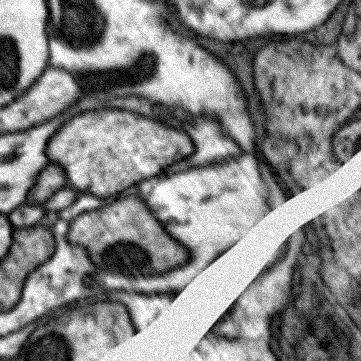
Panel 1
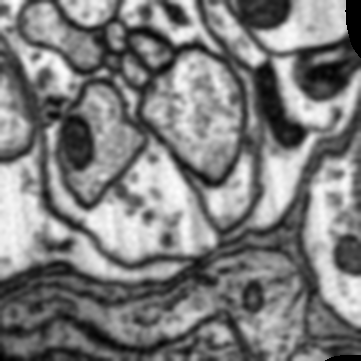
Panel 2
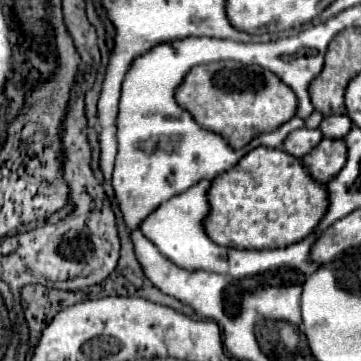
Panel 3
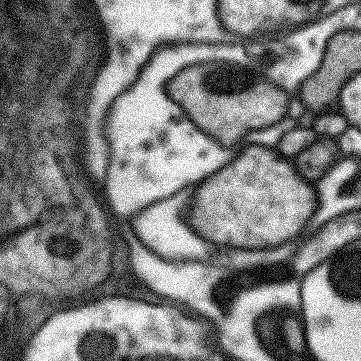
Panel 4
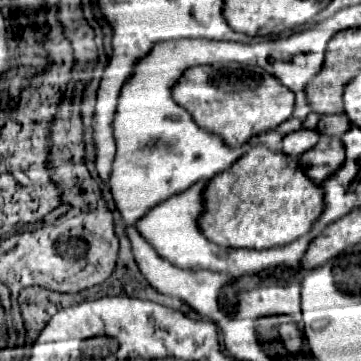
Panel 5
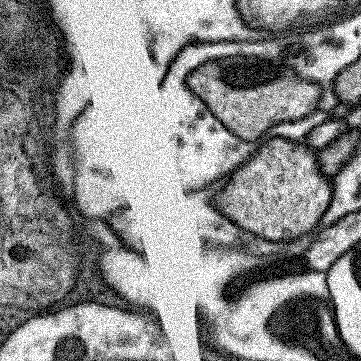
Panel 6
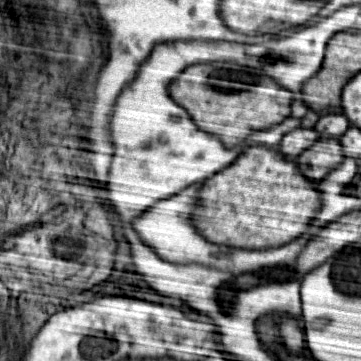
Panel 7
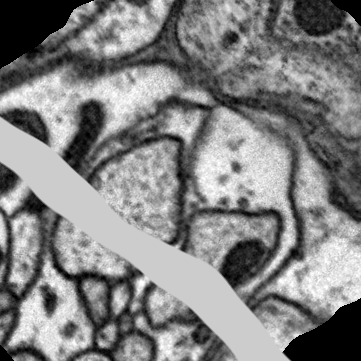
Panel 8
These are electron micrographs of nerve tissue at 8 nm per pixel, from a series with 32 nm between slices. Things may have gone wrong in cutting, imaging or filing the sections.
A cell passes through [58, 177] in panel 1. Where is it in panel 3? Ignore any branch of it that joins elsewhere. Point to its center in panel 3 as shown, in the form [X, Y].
[331, 156]

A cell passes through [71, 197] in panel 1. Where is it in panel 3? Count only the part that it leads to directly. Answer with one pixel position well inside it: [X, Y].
[301, 142]

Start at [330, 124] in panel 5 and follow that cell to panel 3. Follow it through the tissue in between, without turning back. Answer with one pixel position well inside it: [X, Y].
[339, 126]

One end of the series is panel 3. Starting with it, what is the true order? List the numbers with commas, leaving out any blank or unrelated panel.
3, 5, 7, 4, 2, 6, 8, 1

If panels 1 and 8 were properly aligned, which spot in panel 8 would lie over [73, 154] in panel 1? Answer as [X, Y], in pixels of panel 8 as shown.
[87, 256]

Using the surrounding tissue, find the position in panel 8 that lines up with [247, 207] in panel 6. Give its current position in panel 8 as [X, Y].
[147, 163]

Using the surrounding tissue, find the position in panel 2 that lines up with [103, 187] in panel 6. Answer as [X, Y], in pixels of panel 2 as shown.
[185, 235]

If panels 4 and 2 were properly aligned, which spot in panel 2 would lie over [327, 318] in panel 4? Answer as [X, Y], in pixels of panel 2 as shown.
[309, 26]

